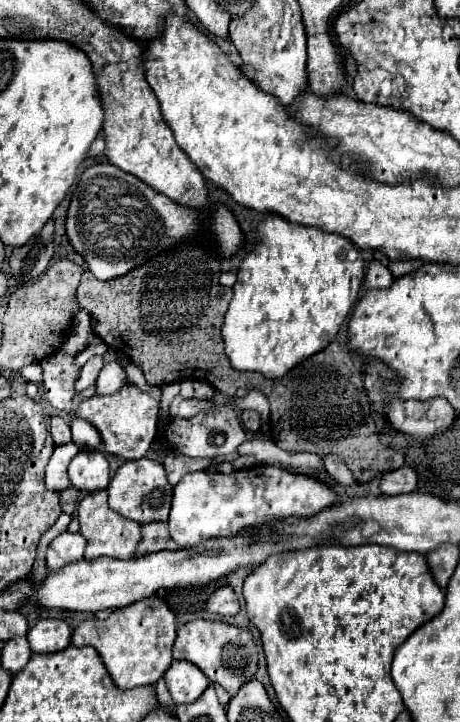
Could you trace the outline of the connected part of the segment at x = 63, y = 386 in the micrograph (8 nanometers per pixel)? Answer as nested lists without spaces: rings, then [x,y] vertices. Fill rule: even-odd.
[[[55,352],[51,358],[41,362],[43,368],[43,388],[45,398],[51,402],[53,408],[61,412],[71,412],[71,398],[73,398],[73,382],[79,374],[79,368],[73,366],[73,358],[65,352]]]

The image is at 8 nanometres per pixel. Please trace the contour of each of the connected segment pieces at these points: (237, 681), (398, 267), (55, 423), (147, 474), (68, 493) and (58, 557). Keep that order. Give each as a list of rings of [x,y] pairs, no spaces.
[[[193,620],[177,630],[177,640],[173,644],[173,658],[187,660],[195,664],[209,680],[221,684],[229,694],[235,694],[241,684],[253,678],[257,670],[257,648],[253,636],[247,628],[229,626],[219,620]]]
[[[391,260],[387,268],[391,270],[391,274],[393,274],[395,278],[399,278],[399,276],[403,276],[403,274],[409,274],[409,272],[417,270],[421,264],[423,264],[421,260]]]
[[[53,416],[53,418],[51,418],[51,436],[53,436],[53,442],[55,442],[57,446],[69,442],[69,440],[71,440],[71,428],[69,428],[69,424],[67,424],[63,418]]]
[[[139,458],[139,460],[127,460],[123,462],[115,476],[109,482],[109,506],[139,524],[147,522],[167,522],[169,510],[171,510],[171,498],[173,498],[173,486],[167,482],[163,464],[151,460],[151,458]]]
[[[71,486],[71,488],[67,488],[67,490],[61,490],[59,496],[61,496],[61,508],[63,508],[63,512],[65,512],[65,514],[73,514],[75,508],[77,508],[77,502],[79,502],[79,498],[81,498],[81,492]]]
[[[65,532],[57,536],[47,550],[47,568],[49,570],[61,570],[63,566],[71,562],[83,560],[83,552],[87,548],[87,540],[81,534]]]

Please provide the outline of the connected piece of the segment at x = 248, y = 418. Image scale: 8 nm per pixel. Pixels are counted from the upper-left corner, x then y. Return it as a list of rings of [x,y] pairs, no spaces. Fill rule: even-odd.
[[[243,410],[241,412],[241,422],[247,430],[259,430],[261,424],[259,424],[259,414],[253,412],[253,410]]]

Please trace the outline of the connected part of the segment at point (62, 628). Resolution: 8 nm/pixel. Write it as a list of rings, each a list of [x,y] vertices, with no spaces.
[[[39,620],[29,632],[27,640],[33,654],[59,652],[71,644],[71,630],[63,620]]]

